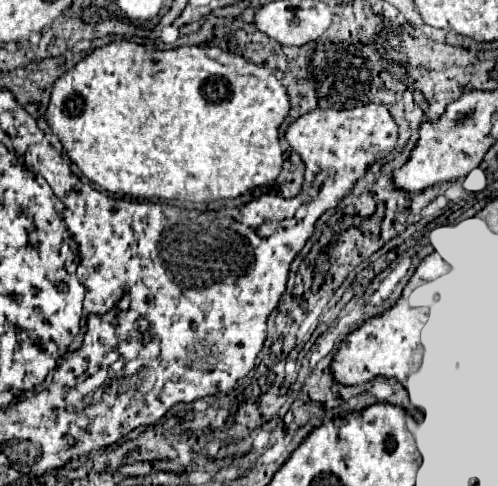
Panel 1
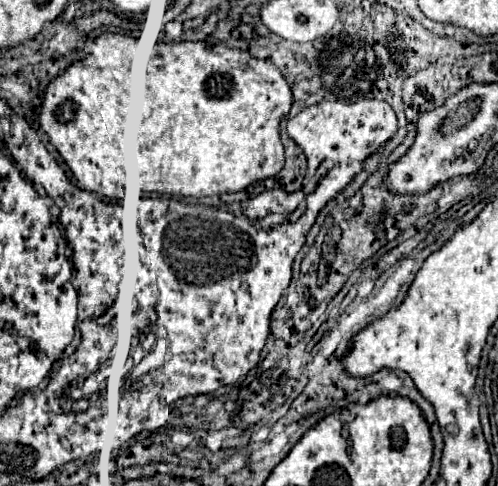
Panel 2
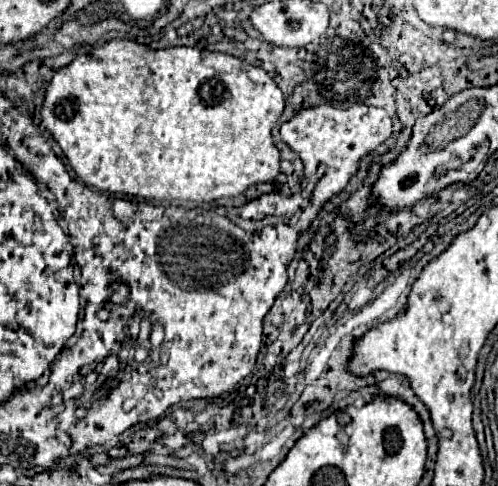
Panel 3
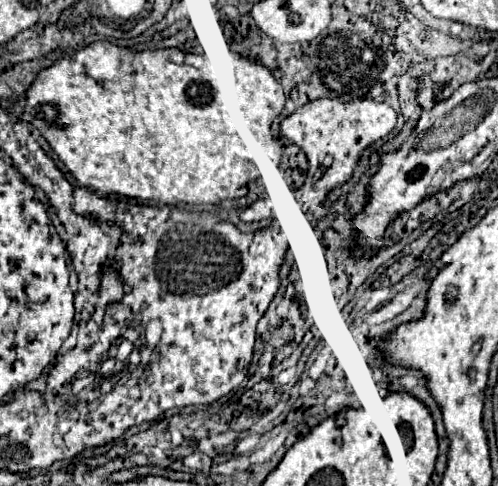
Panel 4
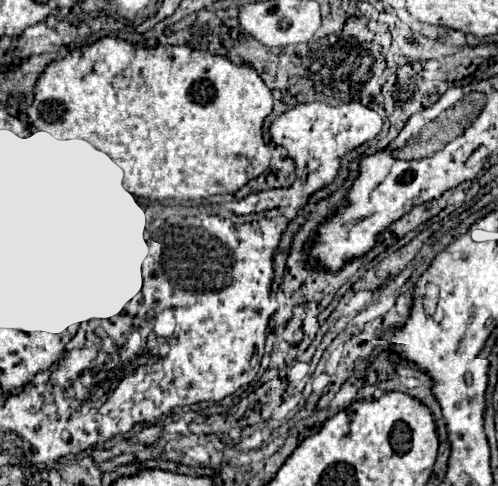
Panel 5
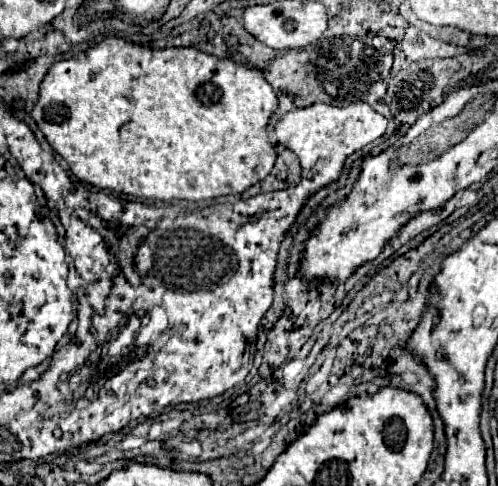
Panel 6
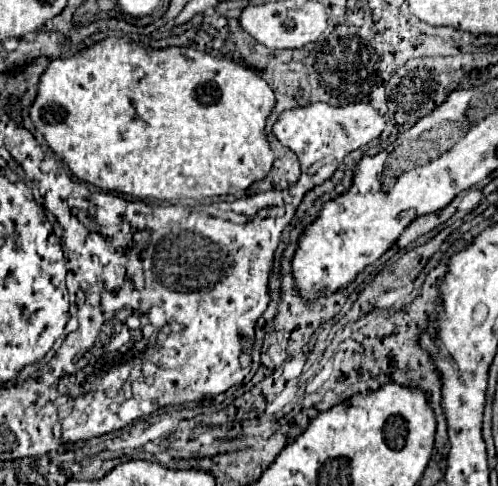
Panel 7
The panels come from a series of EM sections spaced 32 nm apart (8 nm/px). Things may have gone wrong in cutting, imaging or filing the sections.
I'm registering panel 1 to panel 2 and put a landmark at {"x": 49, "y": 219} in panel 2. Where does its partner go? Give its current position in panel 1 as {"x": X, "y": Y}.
{"x": 51, "y": 214}

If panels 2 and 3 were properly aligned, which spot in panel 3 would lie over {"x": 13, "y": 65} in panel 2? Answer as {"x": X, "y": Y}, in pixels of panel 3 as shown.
{"x": 19, "y": 60}

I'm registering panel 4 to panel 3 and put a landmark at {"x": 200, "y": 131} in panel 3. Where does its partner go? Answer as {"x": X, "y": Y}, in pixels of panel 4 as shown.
{"x": 193, "y": 130}

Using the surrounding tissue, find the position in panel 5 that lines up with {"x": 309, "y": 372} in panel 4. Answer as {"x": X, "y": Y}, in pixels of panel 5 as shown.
{"x": 321, "y": 368}

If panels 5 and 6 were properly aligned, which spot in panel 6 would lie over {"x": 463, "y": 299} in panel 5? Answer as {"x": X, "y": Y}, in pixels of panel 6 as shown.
{"x": 470, "y": 301}

